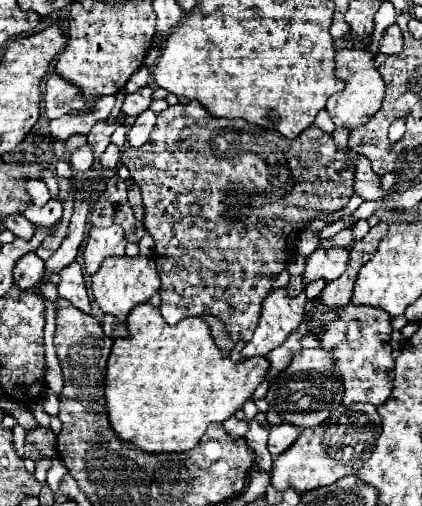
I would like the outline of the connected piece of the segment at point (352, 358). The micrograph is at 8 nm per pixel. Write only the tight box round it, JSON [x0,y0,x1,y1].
[311,303,395,407]

